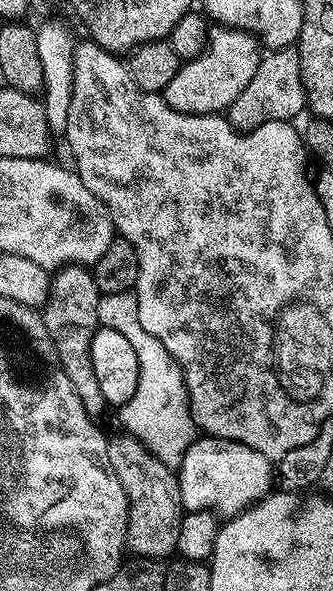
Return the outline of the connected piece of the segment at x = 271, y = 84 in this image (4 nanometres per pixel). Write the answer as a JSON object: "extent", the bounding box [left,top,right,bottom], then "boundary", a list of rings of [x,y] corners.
{"extent":[225,46,307,131],"boundary":[[[294,46],[271,49],[260,58],[253,81],[233,105],[227,108],[225,117],[236,131],[256,131],[265,121],[295,121],[307,107],[307,90],[303,87],[299,52]]]}

